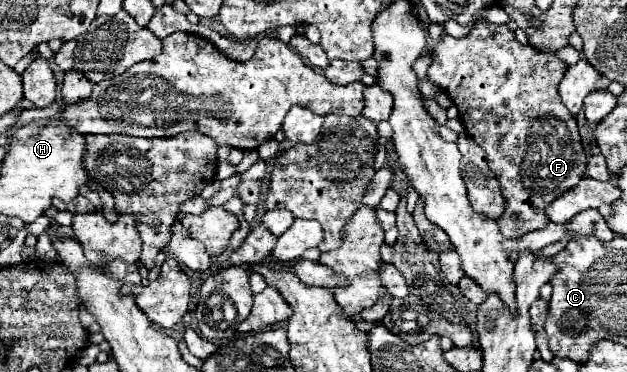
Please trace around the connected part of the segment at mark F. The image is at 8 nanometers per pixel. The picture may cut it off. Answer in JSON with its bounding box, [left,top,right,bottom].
[428,20,586,238]

